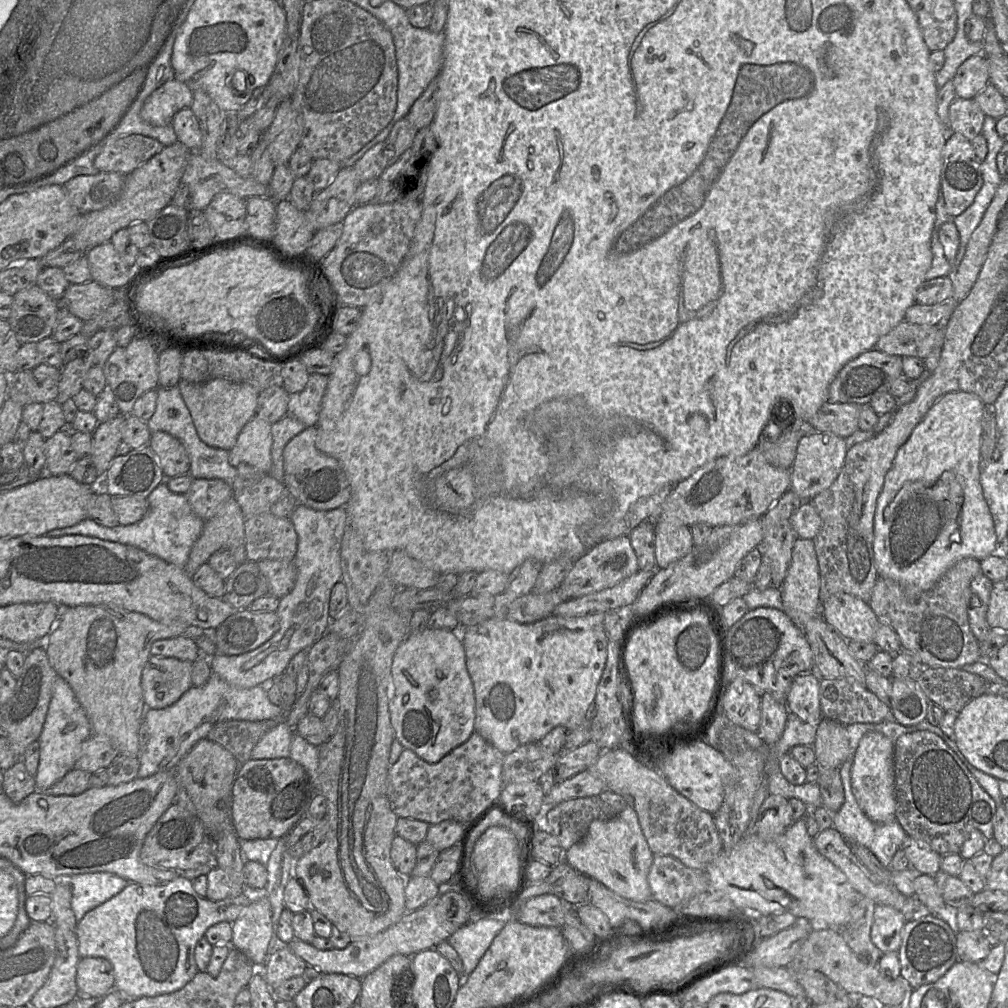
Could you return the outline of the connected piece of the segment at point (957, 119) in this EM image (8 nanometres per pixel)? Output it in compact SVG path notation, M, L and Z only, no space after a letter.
M956 97L949 108L951 130L970 141L981 134L985 117L975 99Z

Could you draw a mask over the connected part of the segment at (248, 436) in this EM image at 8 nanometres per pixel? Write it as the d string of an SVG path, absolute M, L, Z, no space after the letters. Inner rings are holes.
M255 415L240 431L234 447L229 450L230 463L251 465L262 472L270 473L272 466L271 449L272 425Z

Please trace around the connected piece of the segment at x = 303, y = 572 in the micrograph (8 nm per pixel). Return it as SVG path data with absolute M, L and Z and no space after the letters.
M297 504L290 520L298 535L297 552L293 559L296 582L292 591L280 598L275 611L279 618L279 629L258 648L236 656L214 654L208 658L212 673L233 687L248 689L285 672L290 660L300 651L309 649L328 630L330 623L329 601L333 586L341 580L341 541L348 512L345 506L330 510L317 510Z

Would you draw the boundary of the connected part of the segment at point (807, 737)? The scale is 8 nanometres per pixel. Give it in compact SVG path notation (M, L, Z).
M788 711L784 732L775 744L776 754L778 754L779 758L789 753L794 746L813 746L820 721L805 722L794 713Z

